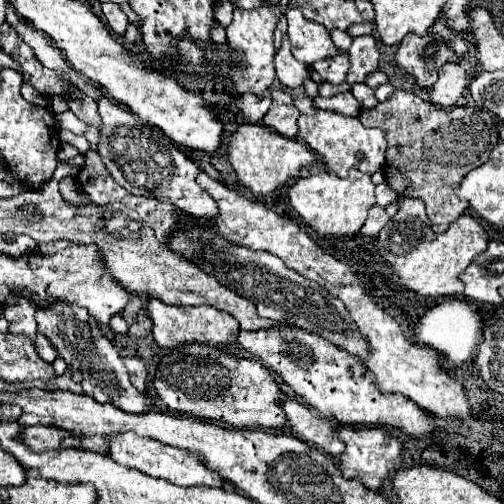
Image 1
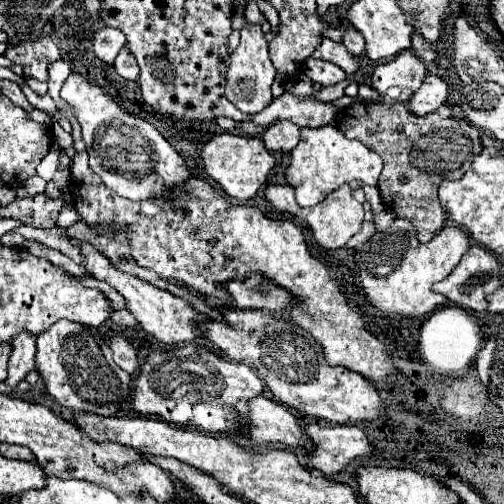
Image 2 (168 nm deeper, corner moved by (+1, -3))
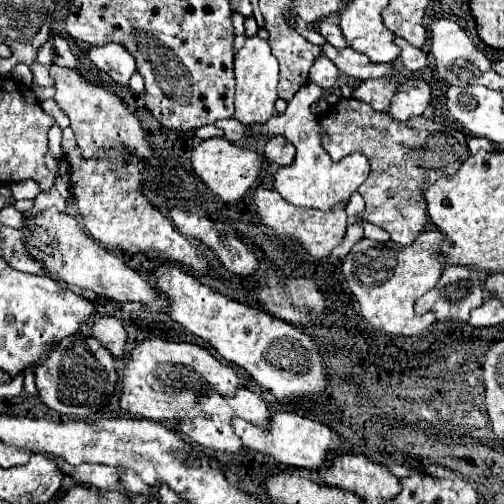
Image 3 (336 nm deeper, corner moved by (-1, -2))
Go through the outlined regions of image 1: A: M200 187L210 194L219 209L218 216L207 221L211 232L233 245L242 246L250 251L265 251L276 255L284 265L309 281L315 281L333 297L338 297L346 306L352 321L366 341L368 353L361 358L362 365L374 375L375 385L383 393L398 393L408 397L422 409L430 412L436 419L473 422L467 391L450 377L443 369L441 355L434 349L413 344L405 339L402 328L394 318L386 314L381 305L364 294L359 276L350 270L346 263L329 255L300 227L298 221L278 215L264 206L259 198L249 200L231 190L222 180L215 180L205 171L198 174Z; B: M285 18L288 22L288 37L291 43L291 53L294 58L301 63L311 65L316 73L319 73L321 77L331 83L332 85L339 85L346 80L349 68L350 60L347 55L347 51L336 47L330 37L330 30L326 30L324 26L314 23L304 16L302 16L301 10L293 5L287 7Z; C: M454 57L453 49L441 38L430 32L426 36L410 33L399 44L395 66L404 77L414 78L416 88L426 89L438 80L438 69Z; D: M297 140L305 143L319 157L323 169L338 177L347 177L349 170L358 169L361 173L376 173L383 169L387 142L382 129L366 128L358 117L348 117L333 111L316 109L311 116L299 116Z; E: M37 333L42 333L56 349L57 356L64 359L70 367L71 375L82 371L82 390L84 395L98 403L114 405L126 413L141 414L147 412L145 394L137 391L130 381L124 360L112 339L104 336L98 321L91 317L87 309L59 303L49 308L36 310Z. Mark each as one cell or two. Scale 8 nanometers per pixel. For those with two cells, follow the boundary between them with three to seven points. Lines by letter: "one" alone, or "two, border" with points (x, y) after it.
A: one
B: two, border (346, 54), (339, 53), (321, 58), (311, 65)
C: one
D: one
E: one

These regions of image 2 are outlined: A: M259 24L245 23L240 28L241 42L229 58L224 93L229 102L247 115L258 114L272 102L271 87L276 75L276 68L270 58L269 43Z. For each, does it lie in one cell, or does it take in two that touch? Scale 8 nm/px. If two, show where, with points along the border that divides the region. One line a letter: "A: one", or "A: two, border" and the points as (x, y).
A: one

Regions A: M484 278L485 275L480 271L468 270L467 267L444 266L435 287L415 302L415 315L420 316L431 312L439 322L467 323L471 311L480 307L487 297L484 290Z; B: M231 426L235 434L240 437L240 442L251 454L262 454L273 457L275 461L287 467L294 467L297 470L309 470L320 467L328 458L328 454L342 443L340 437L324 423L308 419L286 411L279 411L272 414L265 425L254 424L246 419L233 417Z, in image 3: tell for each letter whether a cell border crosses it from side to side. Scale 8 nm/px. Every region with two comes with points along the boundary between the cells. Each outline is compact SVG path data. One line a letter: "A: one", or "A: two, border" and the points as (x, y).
A: one
B: one

